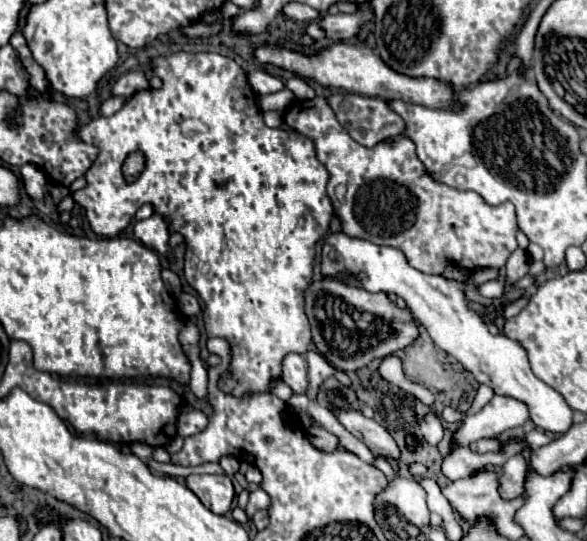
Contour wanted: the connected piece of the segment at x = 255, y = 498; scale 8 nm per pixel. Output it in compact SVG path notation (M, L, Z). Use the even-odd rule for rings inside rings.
M261 487L250 493L248 501L246 506L246 515L248 517L252 517L258 510L268 509L270 505L270 497Z

